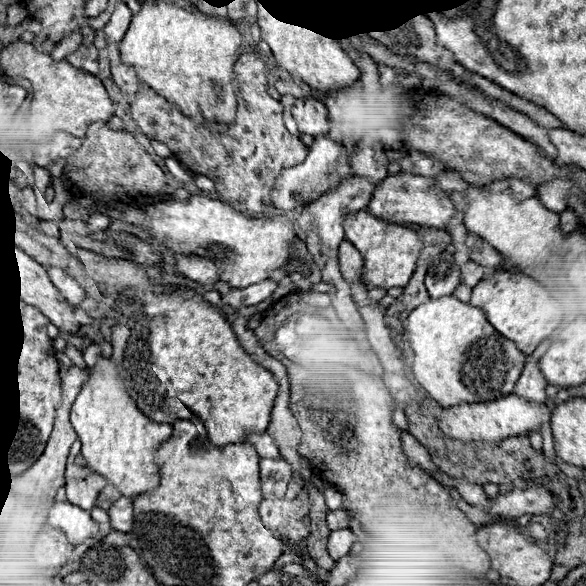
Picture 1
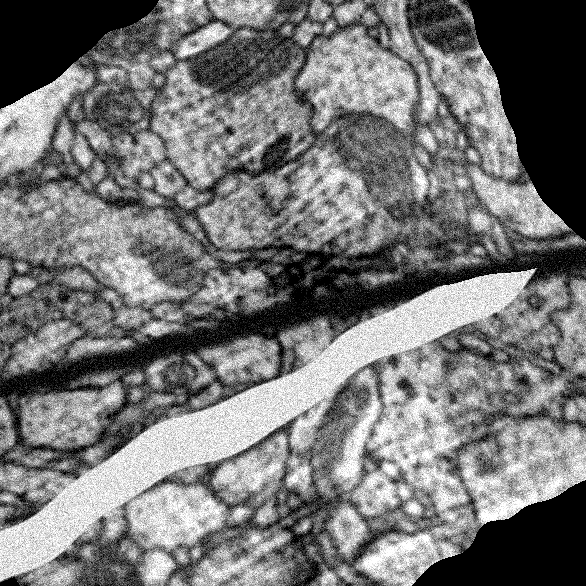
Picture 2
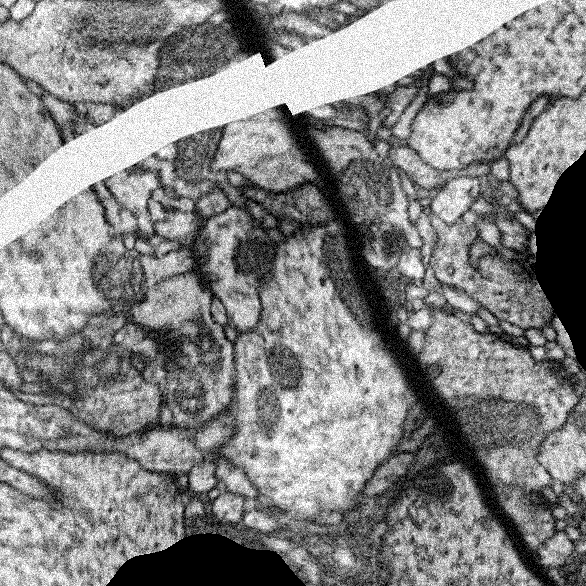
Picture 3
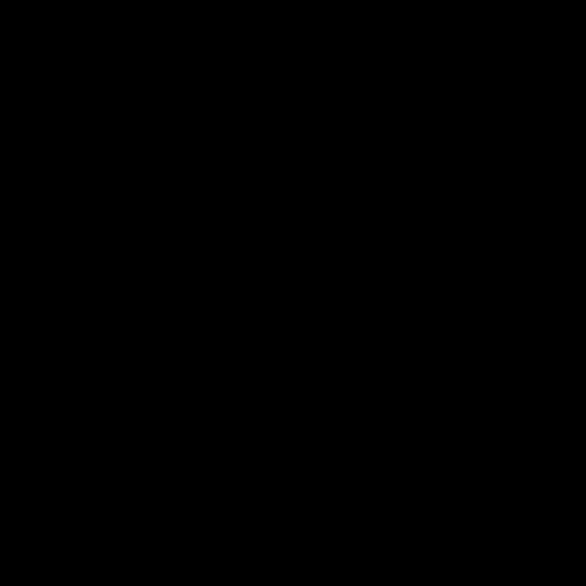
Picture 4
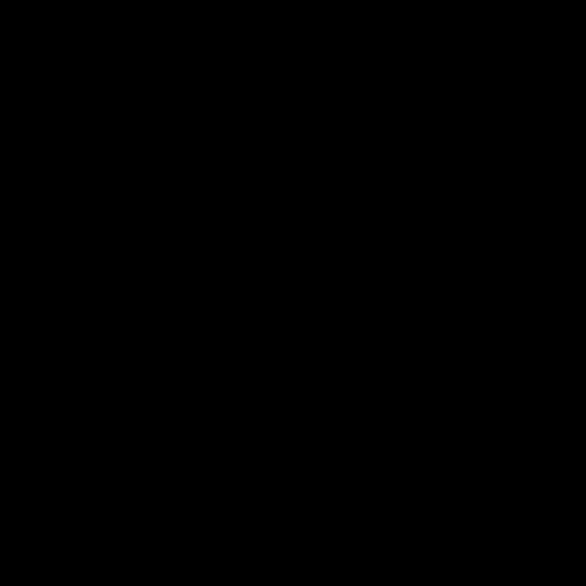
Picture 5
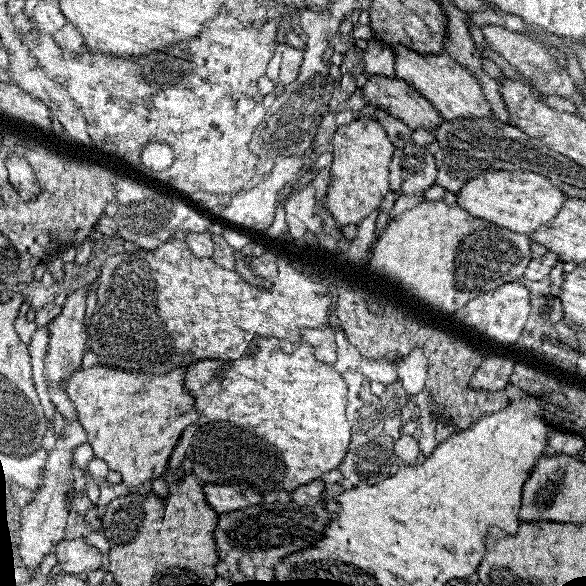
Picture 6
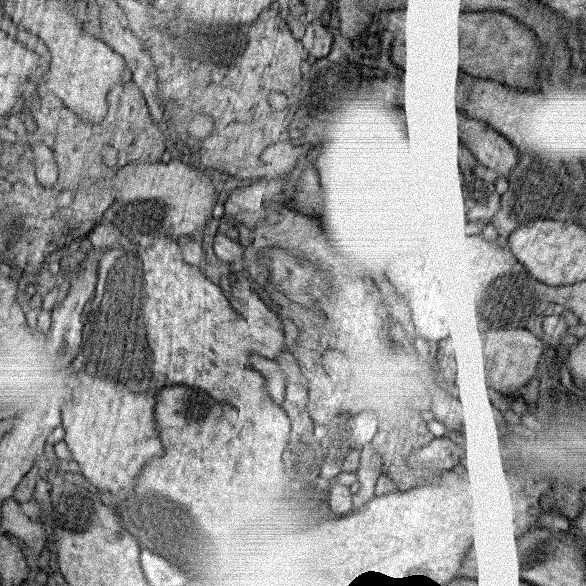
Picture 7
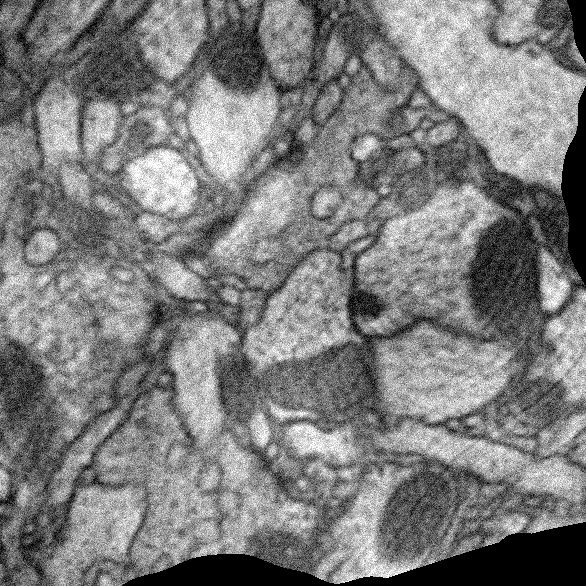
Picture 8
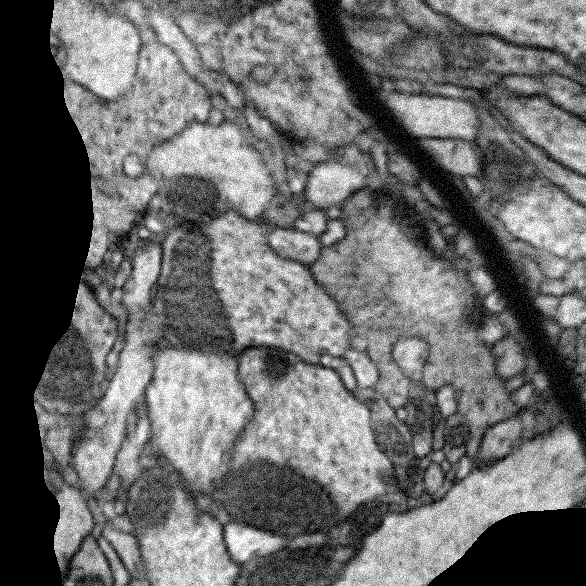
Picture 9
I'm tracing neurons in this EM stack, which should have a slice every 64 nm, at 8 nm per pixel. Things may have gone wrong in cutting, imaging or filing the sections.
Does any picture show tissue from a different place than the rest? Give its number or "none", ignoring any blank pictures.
3

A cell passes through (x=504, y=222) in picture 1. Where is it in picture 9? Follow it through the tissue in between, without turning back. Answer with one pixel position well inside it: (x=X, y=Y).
(x=413, y=117)

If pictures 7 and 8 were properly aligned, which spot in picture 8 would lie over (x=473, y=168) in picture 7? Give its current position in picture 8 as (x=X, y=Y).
(x=124, y=139)

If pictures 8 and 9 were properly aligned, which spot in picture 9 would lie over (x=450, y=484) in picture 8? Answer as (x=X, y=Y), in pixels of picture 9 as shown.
(x=77, y=407)

